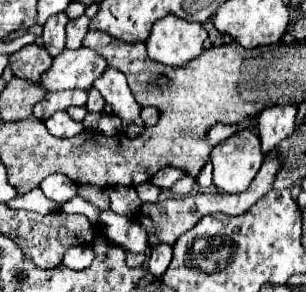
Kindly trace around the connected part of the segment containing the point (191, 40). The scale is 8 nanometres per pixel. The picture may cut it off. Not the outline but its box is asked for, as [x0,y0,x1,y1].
[145,17,207,67]

